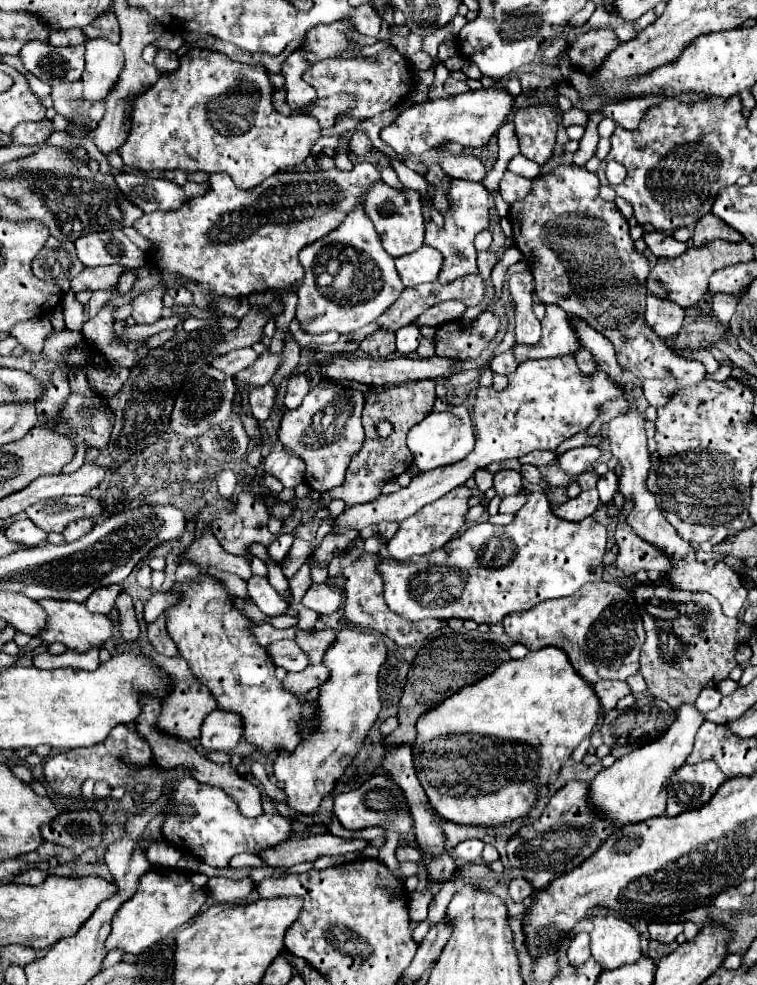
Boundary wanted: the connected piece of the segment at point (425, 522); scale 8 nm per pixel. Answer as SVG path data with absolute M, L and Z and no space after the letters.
M461 485L461 487L453 489L451 493L443 495L441 499L437 499L435 503L425 505L415 515L407 517L401 523L395 537L387 545L391 557L397 559L397 561L405 561L405 559L409 559L413 555L429 555L429 553L441 549L447 541L451 541L465 525L465 519L463 519L465 513L467 513L467 499L465 497L471 497L471 491Z

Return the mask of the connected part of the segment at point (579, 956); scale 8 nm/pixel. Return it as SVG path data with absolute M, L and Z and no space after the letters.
M577 933L567 949L569 961L571 965L583 965L585 959L591 957L591 949L589 949L589 935L587 933Z

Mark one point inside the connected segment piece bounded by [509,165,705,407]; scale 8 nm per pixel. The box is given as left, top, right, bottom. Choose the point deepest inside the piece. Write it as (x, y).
(577, 247)

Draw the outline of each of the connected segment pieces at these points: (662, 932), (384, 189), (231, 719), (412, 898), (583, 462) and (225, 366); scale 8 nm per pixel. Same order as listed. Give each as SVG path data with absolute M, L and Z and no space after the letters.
M649 923L649 935L653 941L669 945L683 933L683 923Z
M377 181L369 187L365 195L365 213L371 217L377 233L383 239L383 247L389 255L401 257L407 253L417 251L423 245L423 235L425 235L425 221L421 217L421 203L419 203L419 193L417 191L407 191L401 193L383 181Z
M215 709L201 725L201 745L205 751L231 751L243 737L243 719L237 713Z
M427 888L425 891L419 892L412 892L409 894L409 914L410 919L413 922L418 922L425 920L428 915L428 906L432 899L429 898L429 892L427 892Z
M587 445L587 447L577 447L577 449L569 449L565 453L561 453L557 457L557 465L561 465L561 469L565 473L569 473L571 477L577 477L585 471L591 469L591 465L599 459L601 451L593 445Z
M245 347L245 349L235 349L235 351L229 351L225 355L219 355L211 361L211 365L227 375L237 375L239 371L247 369L259 355L251 349L251 347Z

